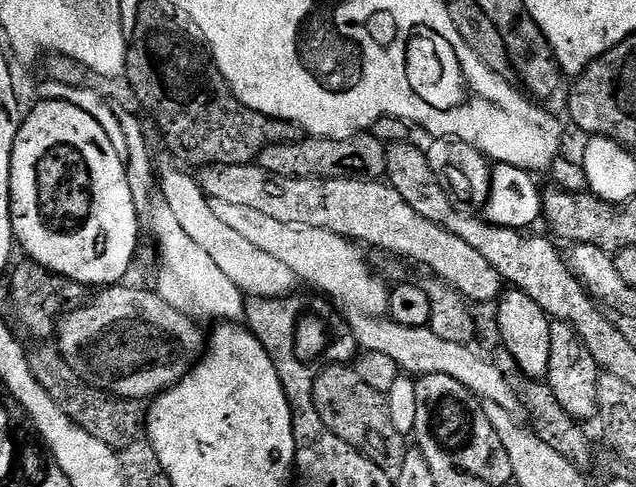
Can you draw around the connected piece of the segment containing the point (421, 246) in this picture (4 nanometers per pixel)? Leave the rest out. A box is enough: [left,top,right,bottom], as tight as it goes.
[198,162,502,304]

